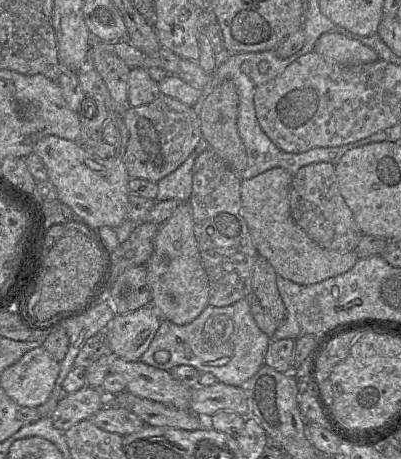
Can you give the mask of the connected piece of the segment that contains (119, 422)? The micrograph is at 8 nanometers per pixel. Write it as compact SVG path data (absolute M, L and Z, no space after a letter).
M103 406L90 418L84 420L89 420L95 426L121 436L139 431L147 425L131 411L112 406Z

